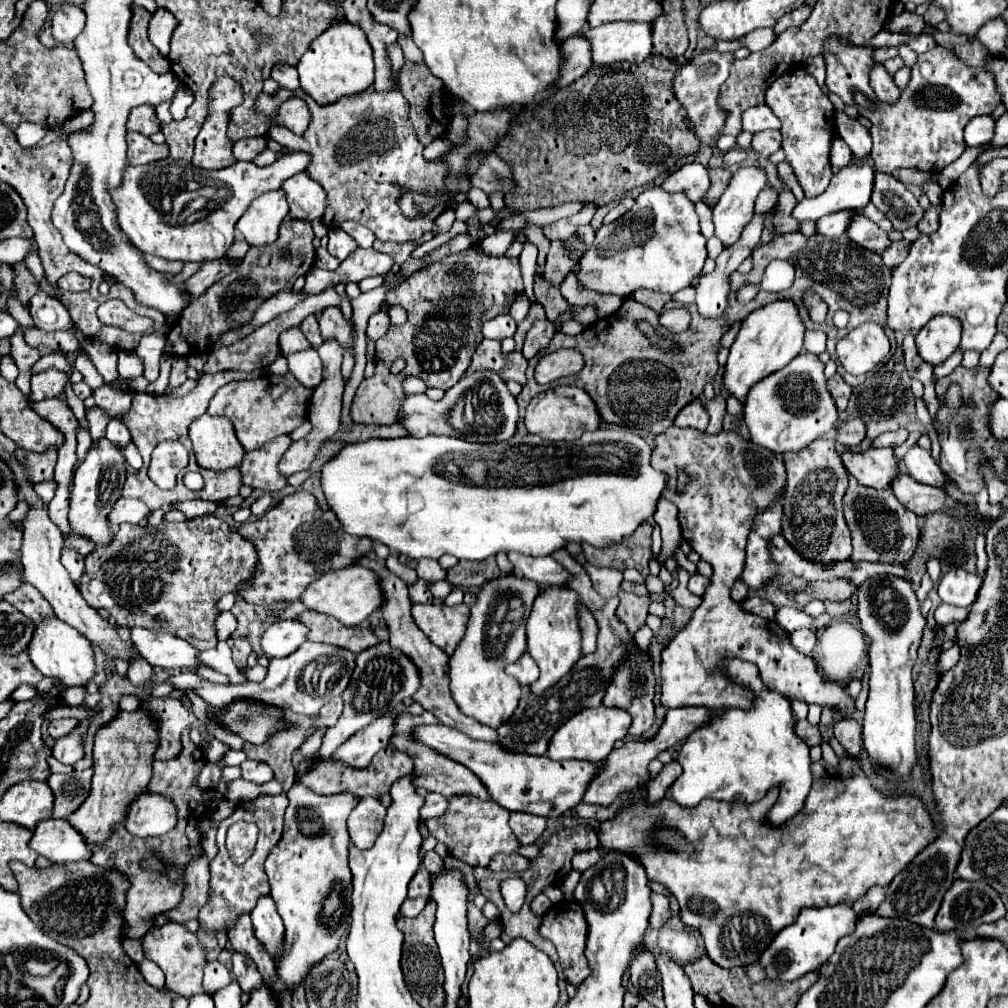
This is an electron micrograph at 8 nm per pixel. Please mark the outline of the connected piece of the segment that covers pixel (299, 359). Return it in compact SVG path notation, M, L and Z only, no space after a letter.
M316 349L310 351L298 351L292 355L286 355L290 373L310 389L316 389L322 383L322 361L316 353Z

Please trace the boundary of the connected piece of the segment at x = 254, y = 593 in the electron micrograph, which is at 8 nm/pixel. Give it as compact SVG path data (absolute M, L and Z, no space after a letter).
M302 489L284 497L264 517L242 523L236 533L250 541L256 549L258 561L254 573L250 579L238 585L240 597L256 605L276 601L292 603L300 599L306 585L310 585L322 573L330 569L344 569L352 565L354 559L372 551L370 539L352 537L344 533L334 511L322 511L316 499Z

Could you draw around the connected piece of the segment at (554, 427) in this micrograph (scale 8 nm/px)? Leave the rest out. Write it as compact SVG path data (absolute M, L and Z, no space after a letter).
M562 385L536 395L526 409L526 427L530 433L548 441L578 441L584 431L596 431L600 427L600 413L590 395L578 387Z

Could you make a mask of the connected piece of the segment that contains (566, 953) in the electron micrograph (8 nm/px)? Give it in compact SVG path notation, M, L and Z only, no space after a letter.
M564 899L564 901L552 905L548 909L548 913L542 917L540 933L542 933L542 937L550 939L556 945L566 979L572 985L580 985L590 975L590 967L588 967L586 955L584 955L586 937L588 937L588 925L586 925L586 919L584 919L584 909L576 901L572 901L572 899Z

